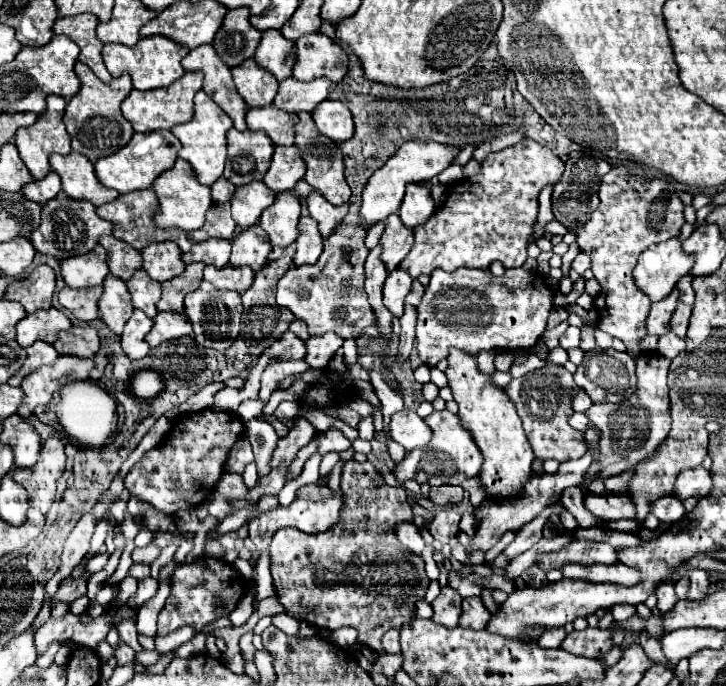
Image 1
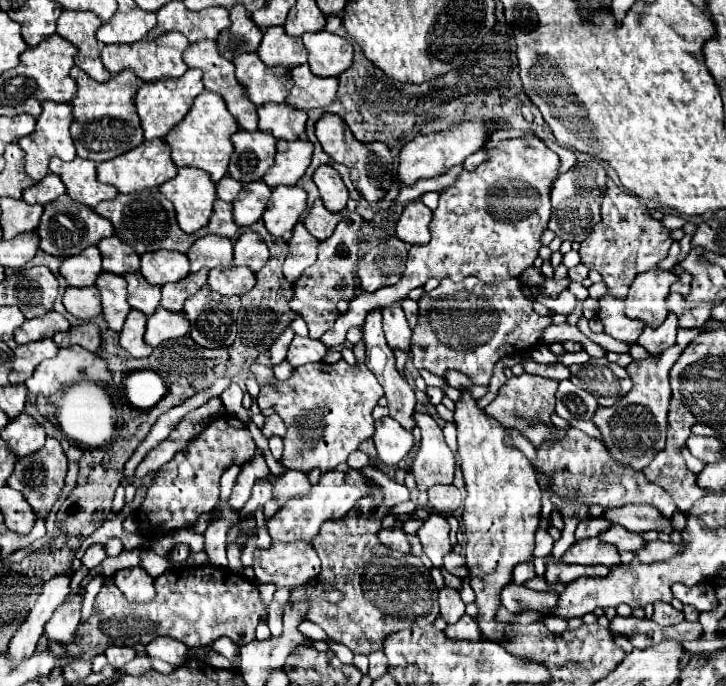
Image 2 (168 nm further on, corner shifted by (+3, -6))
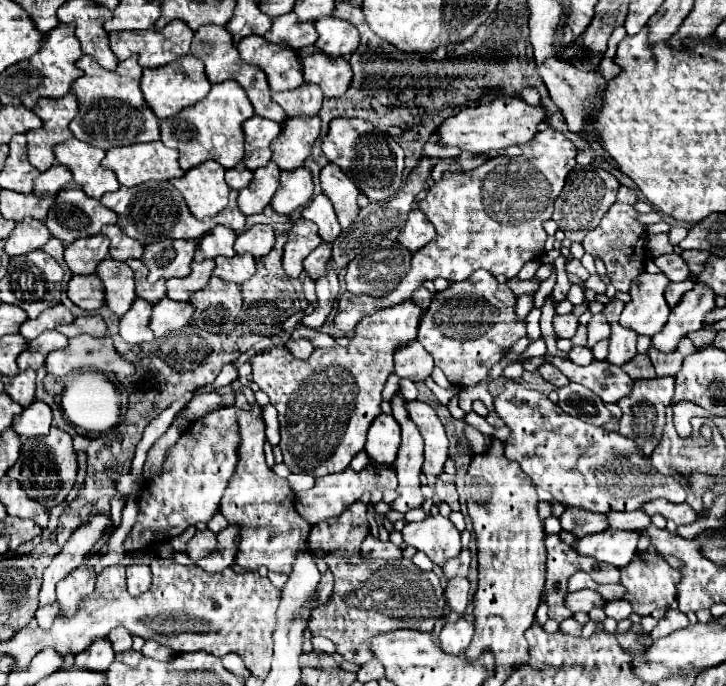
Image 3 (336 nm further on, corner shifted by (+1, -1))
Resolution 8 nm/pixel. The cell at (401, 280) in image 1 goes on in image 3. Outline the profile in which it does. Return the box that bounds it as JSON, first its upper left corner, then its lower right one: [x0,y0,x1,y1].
[395,342,433,382]

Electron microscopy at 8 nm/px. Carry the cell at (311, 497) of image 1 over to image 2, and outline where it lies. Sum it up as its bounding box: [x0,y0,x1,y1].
[267,465,365,543]

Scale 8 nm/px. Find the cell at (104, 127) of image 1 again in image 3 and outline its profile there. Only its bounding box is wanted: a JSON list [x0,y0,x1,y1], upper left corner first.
[69,54,159,150]

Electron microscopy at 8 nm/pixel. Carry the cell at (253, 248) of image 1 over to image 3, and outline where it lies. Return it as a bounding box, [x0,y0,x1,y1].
[235,224,275,258]

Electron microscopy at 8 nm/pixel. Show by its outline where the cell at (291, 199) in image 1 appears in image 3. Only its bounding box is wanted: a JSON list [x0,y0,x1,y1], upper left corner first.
[271,166,313,214]

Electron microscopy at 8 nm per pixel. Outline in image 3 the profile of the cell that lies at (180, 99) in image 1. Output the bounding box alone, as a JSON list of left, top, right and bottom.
[141,54,211,118]

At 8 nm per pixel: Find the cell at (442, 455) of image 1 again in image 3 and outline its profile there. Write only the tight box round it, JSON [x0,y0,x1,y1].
[405,402,447,476]

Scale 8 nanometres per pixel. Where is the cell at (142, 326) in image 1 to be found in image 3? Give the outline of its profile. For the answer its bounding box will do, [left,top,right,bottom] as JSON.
[121,298,153,344]

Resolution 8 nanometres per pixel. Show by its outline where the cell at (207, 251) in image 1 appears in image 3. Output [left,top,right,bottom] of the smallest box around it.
[195,226,235,262]

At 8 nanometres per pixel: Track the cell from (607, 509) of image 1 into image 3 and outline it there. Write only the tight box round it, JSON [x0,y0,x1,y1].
[643,500,697,524]

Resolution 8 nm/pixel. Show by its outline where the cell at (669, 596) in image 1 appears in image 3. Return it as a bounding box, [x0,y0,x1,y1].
[651,610,689,640]

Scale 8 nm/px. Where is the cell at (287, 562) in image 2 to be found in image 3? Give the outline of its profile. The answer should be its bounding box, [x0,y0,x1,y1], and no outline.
[221,402,311,574]

